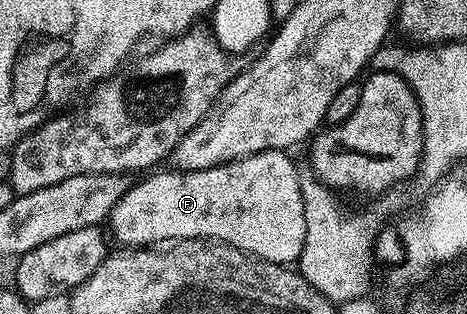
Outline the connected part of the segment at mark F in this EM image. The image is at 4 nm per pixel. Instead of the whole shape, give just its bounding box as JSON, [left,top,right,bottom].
[107,148,307,266]

